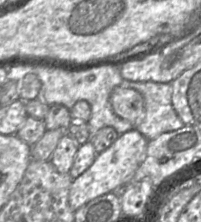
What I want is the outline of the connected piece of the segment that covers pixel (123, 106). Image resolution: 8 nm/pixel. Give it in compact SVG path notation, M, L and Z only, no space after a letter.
M118 86L113 89L110 102L116 115L133 125L140 124L145 116L145 100L137 90Z

